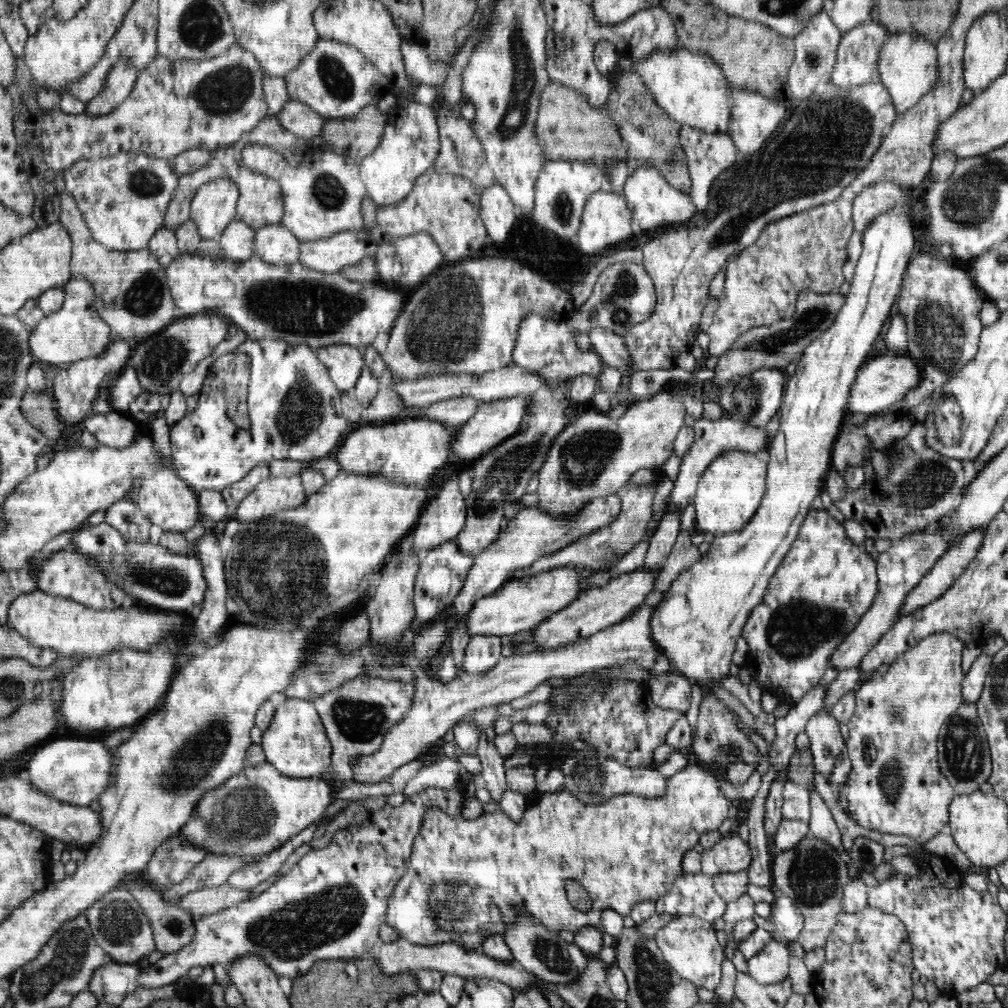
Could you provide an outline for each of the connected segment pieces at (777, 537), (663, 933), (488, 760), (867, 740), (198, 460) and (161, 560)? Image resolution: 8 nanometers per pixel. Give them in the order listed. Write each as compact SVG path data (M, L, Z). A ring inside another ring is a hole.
M897 207L868 224L862 240L863 250L850 282L850 290L844 298L844 306L836 314L831 327L806 347L794 376L788 376L785 383L779 429L769 444L766 490L757 511L739 531L716 535L702 559L684 569L672 581L661 602L653 608L650 634L668 660L669 672L682 675L692 683L718 681L730 673L736 640L740 638L749 614L762 602L770 578L776 574L793 540L796 540L798 530L811 509L812 500L820 495L825 485L831 468L833 444L846 420L850 385L858 369L869 360L868 352L873 350L880 332L890 320L891 308L896 304L898 292L901 291L900 286L915 244L914 230L917 226L911 221L908 211Z
M680 916L672 919L654 938L662 951L664 960L680 977L698 988L714 990L721 981L720 965L723 960L723 950L716 939L716 931L710 922L694 916Z
M479 729L479 734L480 742L478 742L475 755L480 758L482 765L481 775L490 793L491 802L500 805L502 796L508 789L508 782L505 777L506 770L503 767L504 758L498 753L493 741L486 741L488 732Z
M948 632L927 636L915 648L890 664L885 676L872 675L855 690L855 712L848 724L845 752L851 760L848 782L842 788L851 818L868 830L882 834L900 834L919 843L926 843L940 834L949 822L948 806L955 798L952 787L940 770L937 742L942 724L964 702L962 651L964 643Z
M271 338L246 340L231 353L215 360L201 391L198 392L197 407L170 427L170 464L195 492L200 490L221 492L230 484L242 480L258 464L269 464L271 460L297 460L306 465L318 458L332 455L340 448L342 440L349 433L348 420L341 407L341 393L329 377L326 365L317 357L316 351L307 344L292 346ZM238 355L248 356L251 359L247 392L250 428L238 428L226 414L225 378L230 363Z
M106 521L78 531L70 545L88 557L94 557L108 579L112 579L120 589L128 595L134 595L137 602L146 604L151 610L187 612L204 602L206 579L202 561L196 556L176 554L169 548L150 542L126 542L120 531Z

